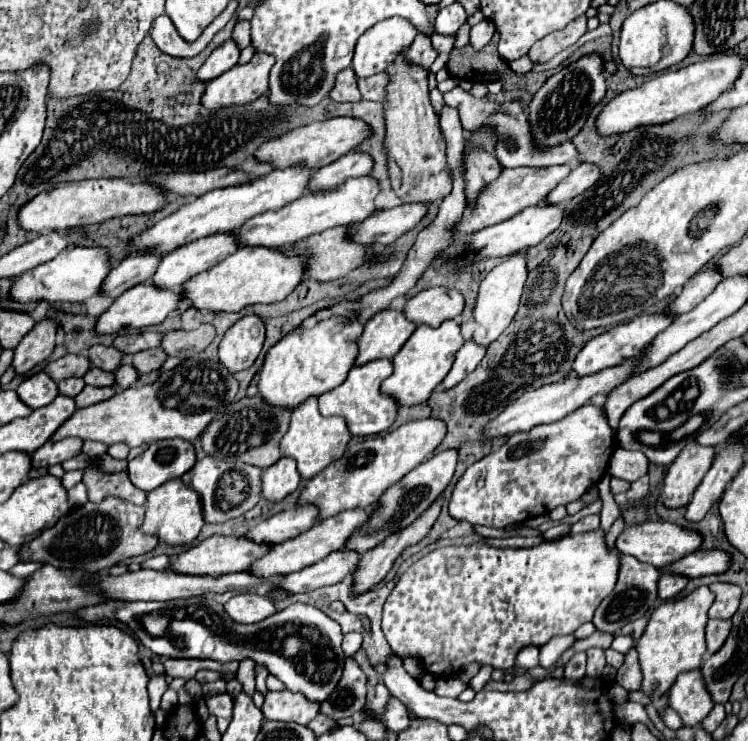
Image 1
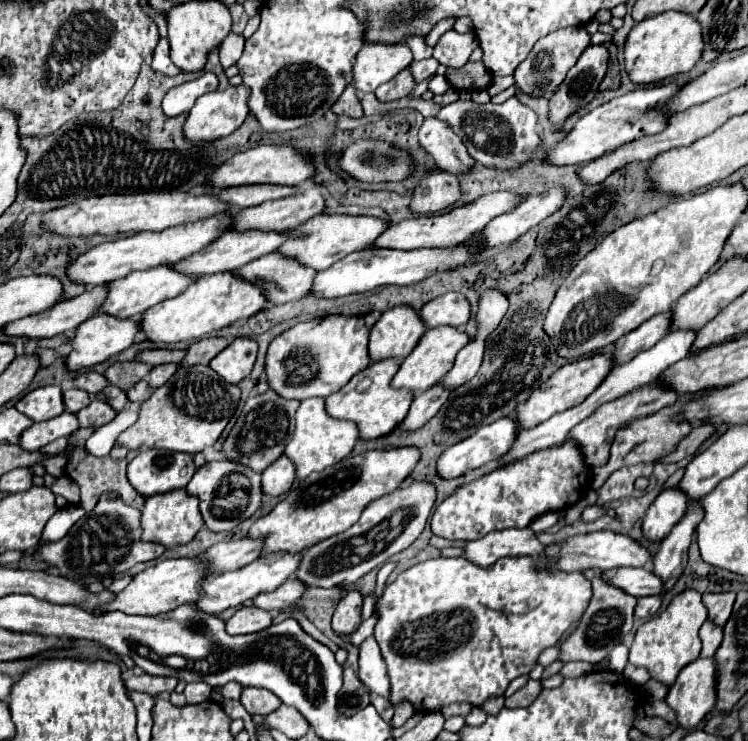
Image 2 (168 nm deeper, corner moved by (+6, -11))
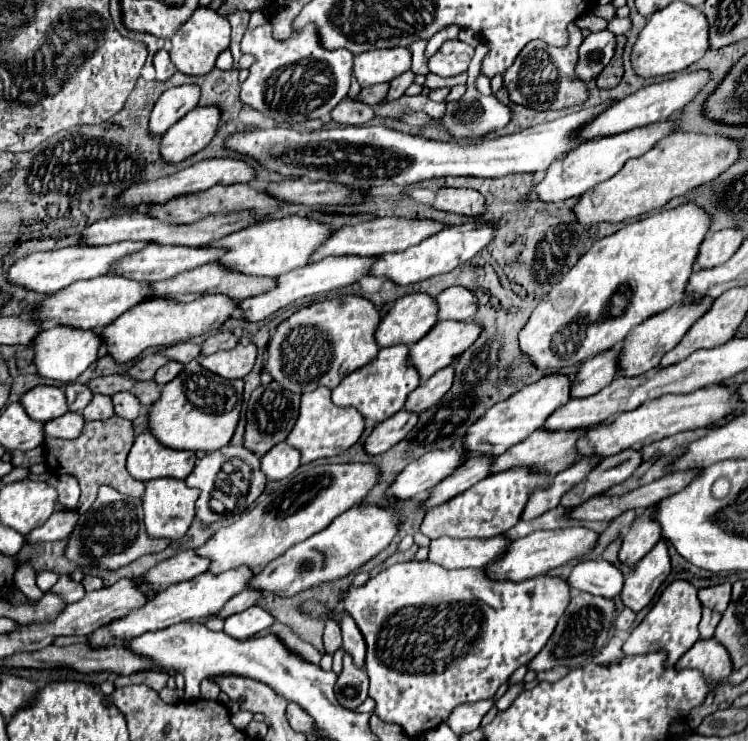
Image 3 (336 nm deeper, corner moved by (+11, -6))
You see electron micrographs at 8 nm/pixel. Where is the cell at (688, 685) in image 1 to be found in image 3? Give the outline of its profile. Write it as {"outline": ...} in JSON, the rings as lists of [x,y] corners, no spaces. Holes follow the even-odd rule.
{"outline":[[[699,639],[679,661],[677,661],[677,669],[697,669],[703,673],[705,681],[711,683],[719,683],[725,677],[731,675],[731,659],[727,649],[717,643],[715,639]]]}

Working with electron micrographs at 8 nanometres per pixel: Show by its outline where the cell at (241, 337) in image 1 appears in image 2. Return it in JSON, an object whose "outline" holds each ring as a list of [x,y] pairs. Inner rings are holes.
{"outline":[[[236,338],[228,348],[224,348],[216,358],[212,358],[210,368],[218,372],[226,382],[240,384],[256,362],[258,344],[252,338]]]}

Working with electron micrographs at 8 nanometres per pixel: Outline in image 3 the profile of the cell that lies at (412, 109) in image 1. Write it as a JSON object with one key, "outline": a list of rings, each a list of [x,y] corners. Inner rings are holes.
{"outline":[[[441,187],[433,201],[435,209],[453,211],[461,215],[479,215],[485,211],[485,199],[475,189],[457,189],[457,187]]]}

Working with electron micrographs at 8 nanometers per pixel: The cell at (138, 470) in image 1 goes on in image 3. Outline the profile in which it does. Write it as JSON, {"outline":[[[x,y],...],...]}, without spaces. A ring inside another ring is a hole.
{"outline":[[[143,431],[127,457],[127,471],[137,481],[151,481],[159,477],[185,479],[195,465],[193,451],[177,451],[163,447],[149,431]]]}

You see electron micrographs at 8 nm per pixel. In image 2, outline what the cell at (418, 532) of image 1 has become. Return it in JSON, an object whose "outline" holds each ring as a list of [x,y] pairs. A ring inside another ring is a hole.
{"outline":[[[348,592],[336,606],[332,616],[332,630],[338,636],[350,636],[362,622],[362,596],[358,592]]]}

